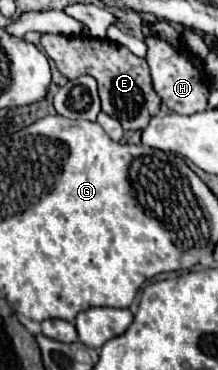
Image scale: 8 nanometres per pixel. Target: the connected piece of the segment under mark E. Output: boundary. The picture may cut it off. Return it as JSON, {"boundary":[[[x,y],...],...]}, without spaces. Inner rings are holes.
{"boundary":[[[42,33],[40,43],[44,47],[44,53],[56,63],[56,69],[66,79],[90,75],[98,81],[102,111],[110,117],[116,117],[124,129],[140,131],[148,125],[148,119],[158,113],[160,97],[152,89],[148,63],[146,59],[136,57],[124,45],[118,45],[110,39],[92,39],[84,35],[54,35],[54,33]]]}

